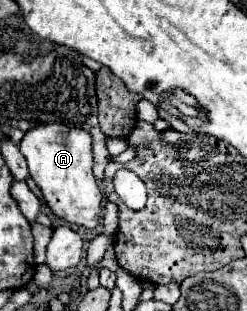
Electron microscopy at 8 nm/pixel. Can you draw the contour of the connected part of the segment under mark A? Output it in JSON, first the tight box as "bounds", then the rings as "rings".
{"bounds":[20,125,102,229],"rings":[[[38,125],[30,129],[20,151],[28,161],[30,177],[42,191],[50,211],[70,225],[96,229],[102,221],[102,191],[92,175],[92,143],[88,133],[68,125]]]}

